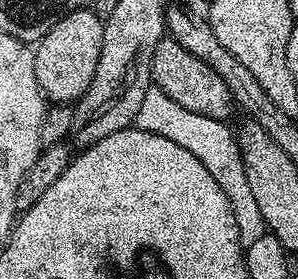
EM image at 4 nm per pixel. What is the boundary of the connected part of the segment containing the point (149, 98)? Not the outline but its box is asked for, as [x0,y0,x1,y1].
[133,86,267,250]

